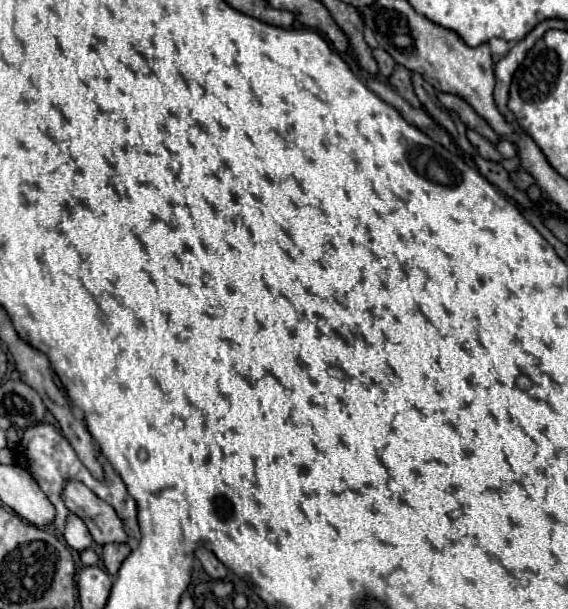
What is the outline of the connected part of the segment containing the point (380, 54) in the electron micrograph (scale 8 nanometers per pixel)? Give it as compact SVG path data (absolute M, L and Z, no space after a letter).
M373 49L373 57L375 57L375 61L377 61L377 65L379 65L379 73L383 75L383 77L389 77L391 75L391 71L393 71L393 65L395 65L395 61L393 61L393 57L385 51L385 49Z

